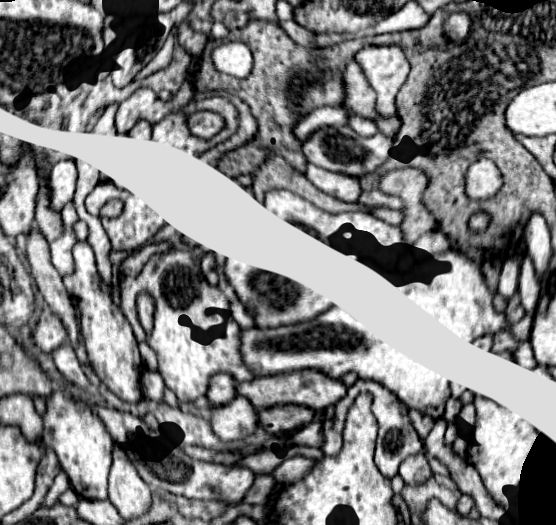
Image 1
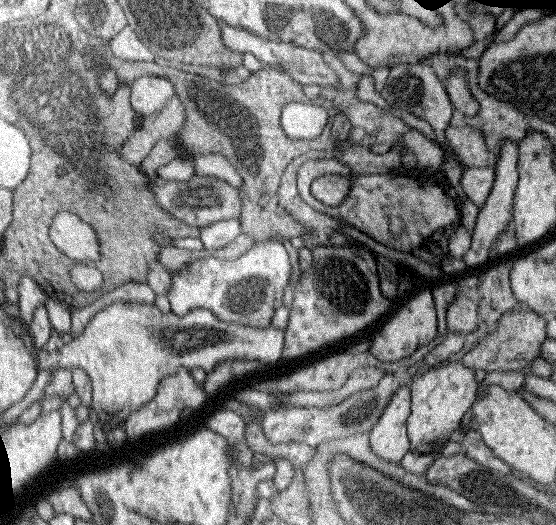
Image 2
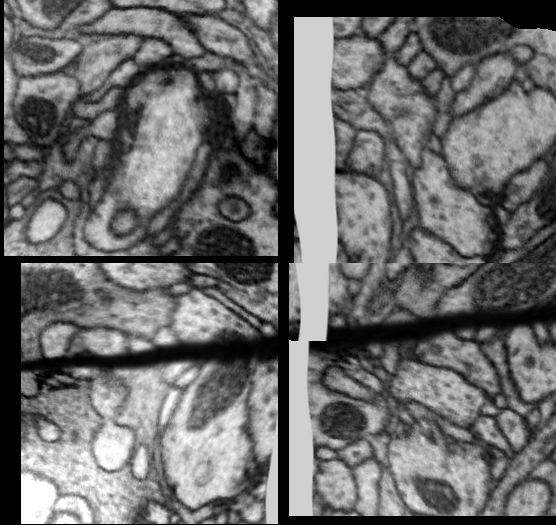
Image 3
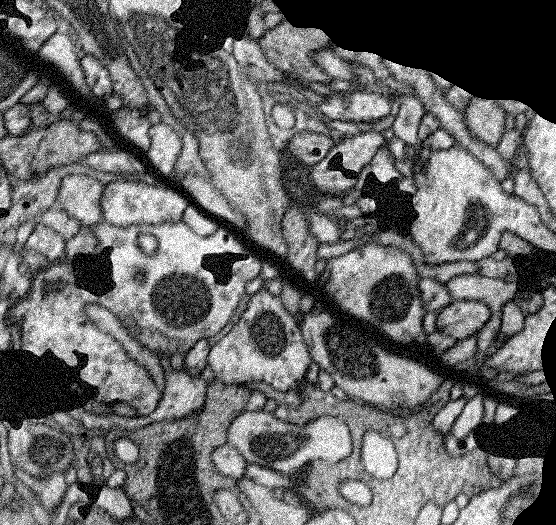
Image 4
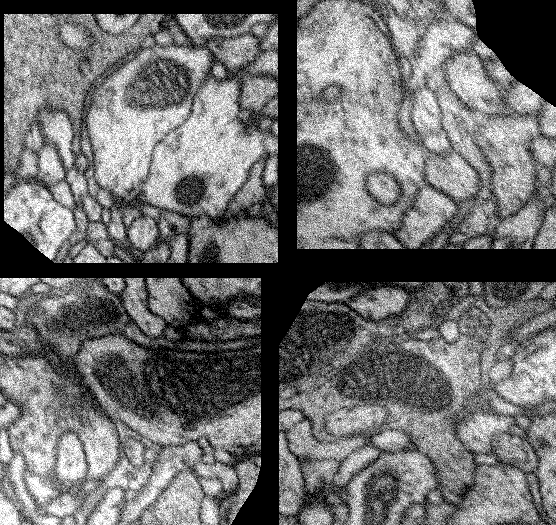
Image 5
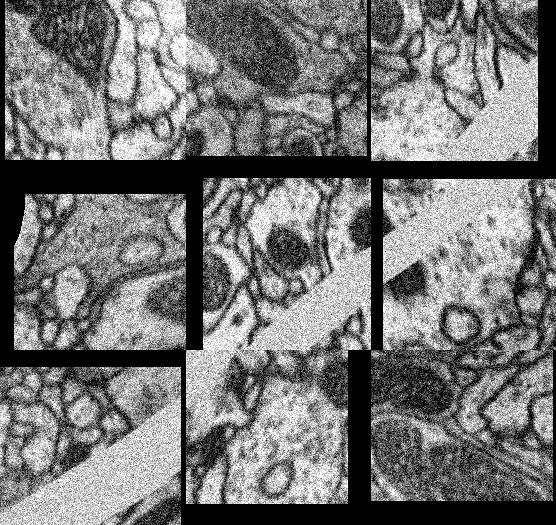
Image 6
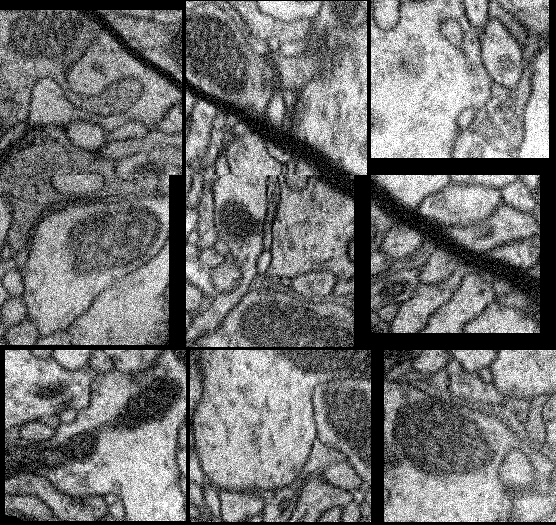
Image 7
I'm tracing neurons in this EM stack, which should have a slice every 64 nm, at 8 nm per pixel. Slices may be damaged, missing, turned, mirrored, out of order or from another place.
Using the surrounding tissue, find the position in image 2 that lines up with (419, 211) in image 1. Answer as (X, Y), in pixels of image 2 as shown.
(145, 263)

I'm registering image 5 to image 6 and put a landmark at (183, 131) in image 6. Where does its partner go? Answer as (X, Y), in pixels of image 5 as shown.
(354, 487)

